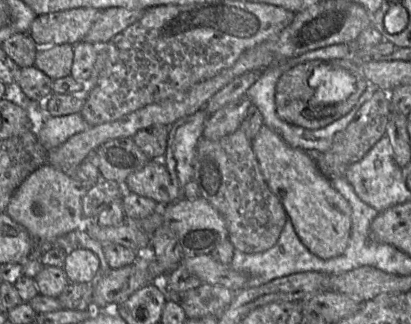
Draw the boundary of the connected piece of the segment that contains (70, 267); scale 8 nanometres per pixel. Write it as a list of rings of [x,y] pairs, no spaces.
[[[74,248],[69,251],[63,269],[69,283],[94,283],[100,275],[100,261],[91,250]]]

